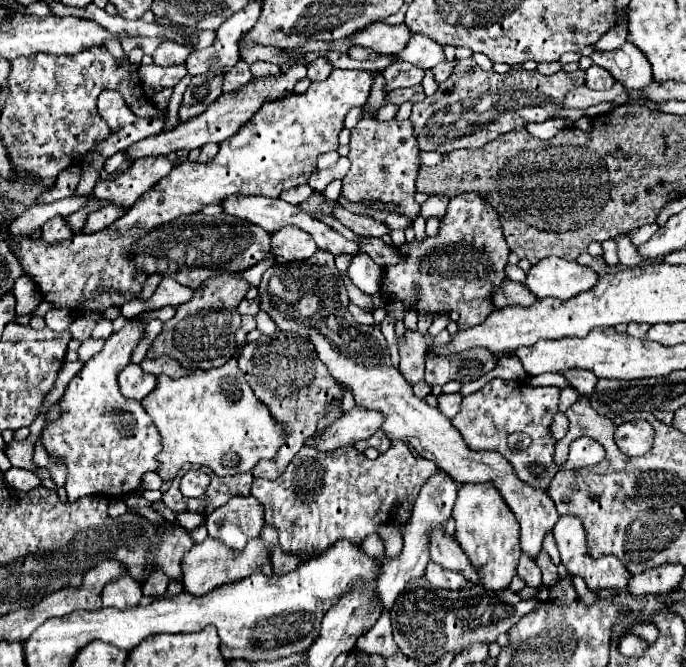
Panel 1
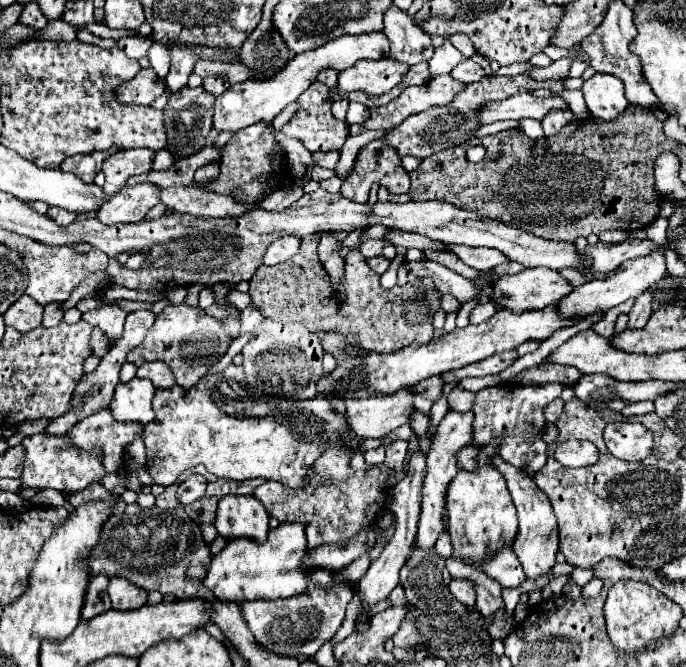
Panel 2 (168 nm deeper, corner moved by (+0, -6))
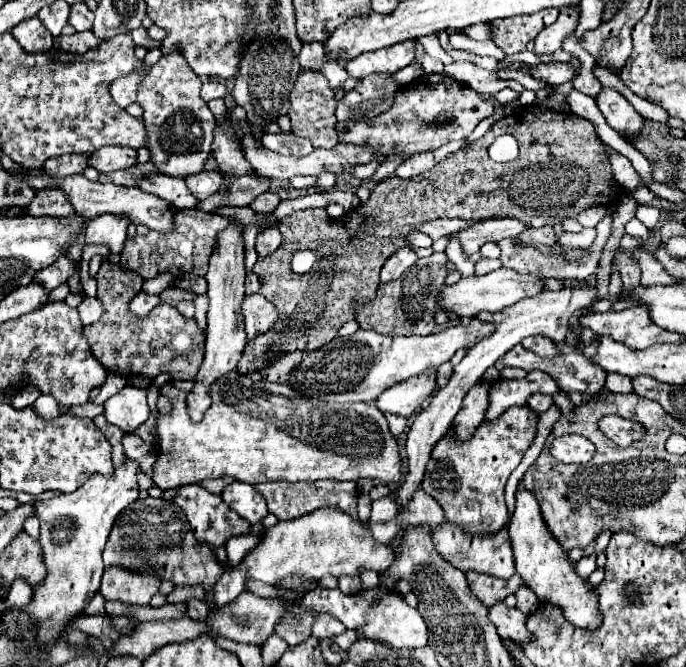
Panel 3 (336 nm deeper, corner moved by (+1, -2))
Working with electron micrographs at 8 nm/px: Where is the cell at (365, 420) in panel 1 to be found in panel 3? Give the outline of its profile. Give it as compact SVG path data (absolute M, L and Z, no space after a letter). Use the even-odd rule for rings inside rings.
M429 368L425 370L421 376L409 378L407 382L395 384L393 388L385 390L379 398L377 398L377 408L381 408L381 412L385 414L397 414L397 416L411 416L421 404L423 400L435 390L437 382L437 370Z

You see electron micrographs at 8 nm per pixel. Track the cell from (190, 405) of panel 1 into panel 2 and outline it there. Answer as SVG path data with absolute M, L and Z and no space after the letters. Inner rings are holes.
M234 364L220 374L204 376L190 390L180 386L156 390L154 412L156 418L146 424L142 436L146 444L146 470L156 484L164 486L174 484L180 472L204 464L218 478L266 478L296 488L306 482L306 468L320 456L322 448L338 438L338 430L350 446L356 448L362 442L350 436L346 418L334 414L324 398L286 402L260 394L244 380L242 366Z

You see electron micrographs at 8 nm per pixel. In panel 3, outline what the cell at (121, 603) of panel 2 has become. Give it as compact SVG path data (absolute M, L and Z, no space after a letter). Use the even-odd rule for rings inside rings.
M107 566L99 592L107 600L149 604L149 600L159 592L159 586L161 578L155 574L141 574L119 566Z

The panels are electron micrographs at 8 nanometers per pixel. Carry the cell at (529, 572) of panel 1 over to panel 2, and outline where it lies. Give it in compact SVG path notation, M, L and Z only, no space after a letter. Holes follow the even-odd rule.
M504 548L502 552L494 554L490 560L484 560L482 564L476 564L476 566L506 588L518 588L526 580L522 564L514 556L512 548Z

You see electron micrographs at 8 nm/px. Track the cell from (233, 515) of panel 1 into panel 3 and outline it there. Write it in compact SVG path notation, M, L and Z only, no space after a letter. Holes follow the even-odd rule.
M233 482L223 488L221 496L229 504L229 508L233 508L249 524L257 524L269 514L265 508L263 496L251 484Z

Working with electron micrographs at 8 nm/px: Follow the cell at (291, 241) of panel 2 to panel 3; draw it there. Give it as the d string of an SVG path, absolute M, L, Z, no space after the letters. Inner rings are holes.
M275 226L263 228L263 232L257 234L257 254L259 256L269 256L269 252L275 252L275 248L279 248L281 244L281 232Z

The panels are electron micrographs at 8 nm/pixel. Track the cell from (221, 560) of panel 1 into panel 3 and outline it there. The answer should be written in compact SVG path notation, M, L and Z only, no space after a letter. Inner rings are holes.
M319 508L305 516L277 522L273 528L265 530L261 544L251 550L237 568L225 570L225 574L213 584L213 604L223 606L229 600L235 600L241 592L245 592L245 580L255 578L265 584L277 584L285 576L305 576L305 578L323 578L327 574L333 576L353 576L365 570L385 572L395 562L395 550L387 544L377 542L371 536L367 524L353 520L349 514L339 508Z

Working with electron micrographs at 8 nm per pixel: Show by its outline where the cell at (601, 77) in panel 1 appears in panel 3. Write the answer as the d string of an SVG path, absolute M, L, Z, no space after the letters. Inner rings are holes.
M603 88L597 96L597 106L603 112L607 124L619 134L635 134L643 128L645 118L629 104L629 100L613 88Z

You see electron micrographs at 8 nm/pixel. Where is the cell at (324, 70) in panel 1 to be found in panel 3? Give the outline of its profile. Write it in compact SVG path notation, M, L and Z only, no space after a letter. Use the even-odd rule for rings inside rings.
M301 72L297 82L295 82L295 88L291 92L291 114L289 114L289 120L291 120L291 128L293 128L293 134L297 136L303 136L303 138L309 138L311 144L315 148L325 148L325 150L331 150L339 144L337 140L337 130L335 130L335 96L333 96L333 90L329 88L327 84L327 78L321 74L321 72Z

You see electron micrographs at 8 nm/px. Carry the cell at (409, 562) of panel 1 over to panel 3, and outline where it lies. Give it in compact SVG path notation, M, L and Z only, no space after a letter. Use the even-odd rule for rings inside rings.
M487 380L477 382L465 394L461 412L453 420L453 430L455 430L455 436L459 440L469 438L469 434L473 434L473 428L477 424L481 424L481 420L485 418L485 412L487 412L487 406L489 406L489 388L491 388L491 384L493 382L487 382Z

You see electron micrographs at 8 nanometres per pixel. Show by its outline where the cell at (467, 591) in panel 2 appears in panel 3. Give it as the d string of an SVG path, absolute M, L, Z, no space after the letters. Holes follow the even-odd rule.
M465 572L469 586L473 588L473 594L477 598L481 598L481 602L489 608L501 600L505 600L509 594L513 594L517 590L519 584L523 584L521 576L511 576L507 580L495 578L495 576L487 576L487 574L479 574L479 572Z

